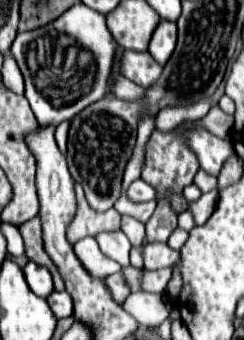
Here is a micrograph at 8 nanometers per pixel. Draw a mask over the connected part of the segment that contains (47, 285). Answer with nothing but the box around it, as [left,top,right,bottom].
[23,263,53,297]

